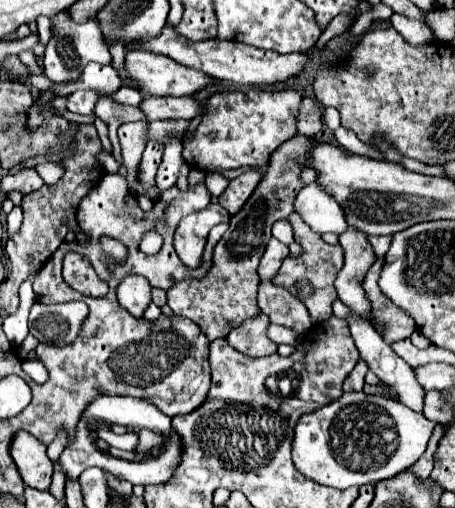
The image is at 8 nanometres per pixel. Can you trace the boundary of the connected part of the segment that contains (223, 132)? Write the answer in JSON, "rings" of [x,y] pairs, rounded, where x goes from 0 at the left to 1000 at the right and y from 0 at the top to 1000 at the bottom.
{"rings":[[[648,177],[622,181],[499,181],[468,185],[455,197],[455,224],[424,268],[402,268],[407,315],[451,339],[516,335],[530,327],[578,327],[604,291],[648,268],[648,228],[662,205],[662,185]]]}

